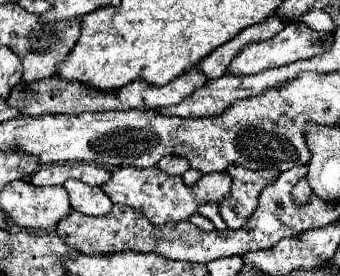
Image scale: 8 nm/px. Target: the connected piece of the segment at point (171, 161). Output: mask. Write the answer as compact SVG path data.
M165 156L157 162L157 166L171 176L181 176L189 168L189 162L185 158L179 158L179 156Z

